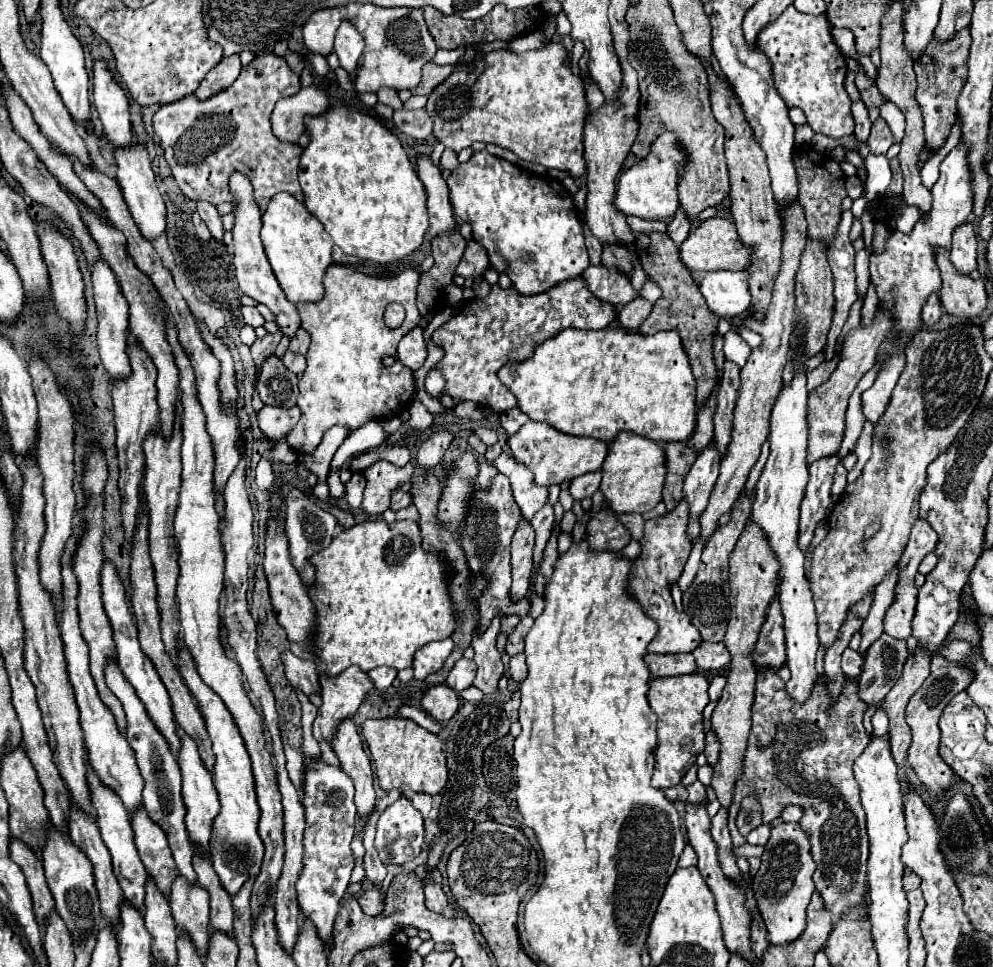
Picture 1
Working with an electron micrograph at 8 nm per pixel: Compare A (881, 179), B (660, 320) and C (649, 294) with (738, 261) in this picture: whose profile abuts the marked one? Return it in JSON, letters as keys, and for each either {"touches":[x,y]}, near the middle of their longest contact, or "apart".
{"A":"apart","B":{"touches":[684,264]},"C":"apart"}

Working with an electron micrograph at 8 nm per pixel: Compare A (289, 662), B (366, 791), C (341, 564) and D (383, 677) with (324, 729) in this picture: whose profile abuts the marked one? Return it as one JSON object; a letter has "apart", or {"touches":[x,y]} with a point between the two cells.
{"A":{"touches":[318,681]},"B":{"touches":[337,725]},"C":{"touches":[343,671]},"D":{"touches":[372,681]}}

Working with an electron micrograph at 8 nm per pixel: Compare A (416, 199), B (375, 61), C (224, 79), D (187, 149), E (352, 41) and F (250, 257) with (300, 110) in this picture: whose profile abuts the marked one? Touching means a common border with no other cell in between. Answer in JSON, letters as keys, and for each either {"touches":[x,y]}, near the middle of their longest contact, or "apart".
{"A":{"touches":[315,116]},"B":"apart","C":"apart","D":{"touches":[271,121]},"E":"apart","F":"apart"}

